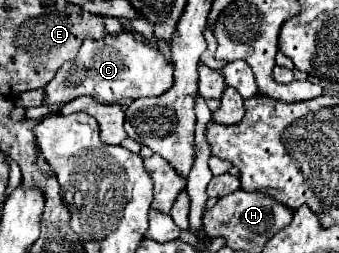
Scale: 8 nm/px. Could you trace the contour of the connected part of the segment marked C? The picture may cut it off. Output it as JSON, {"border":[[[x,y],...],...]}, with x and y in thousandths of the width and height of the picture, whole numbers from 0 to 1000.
{"border":[[[357,123],[357,130],[316,130],[304,154],[251,154],[233,217],[192,249],[168,296],[156,304],[156,320],[133,344],[133,407],[156,415],[156,407],[204,407],[227,383],[263,375],[298,407],[345,407],[357,391],[416,391],[416,383],[469,383],[475,368],[499,360],[510,344],[510,257],[487,233],[487,217],[434,170],[416,170],[398,154],[398,138],[386,123]]]}

